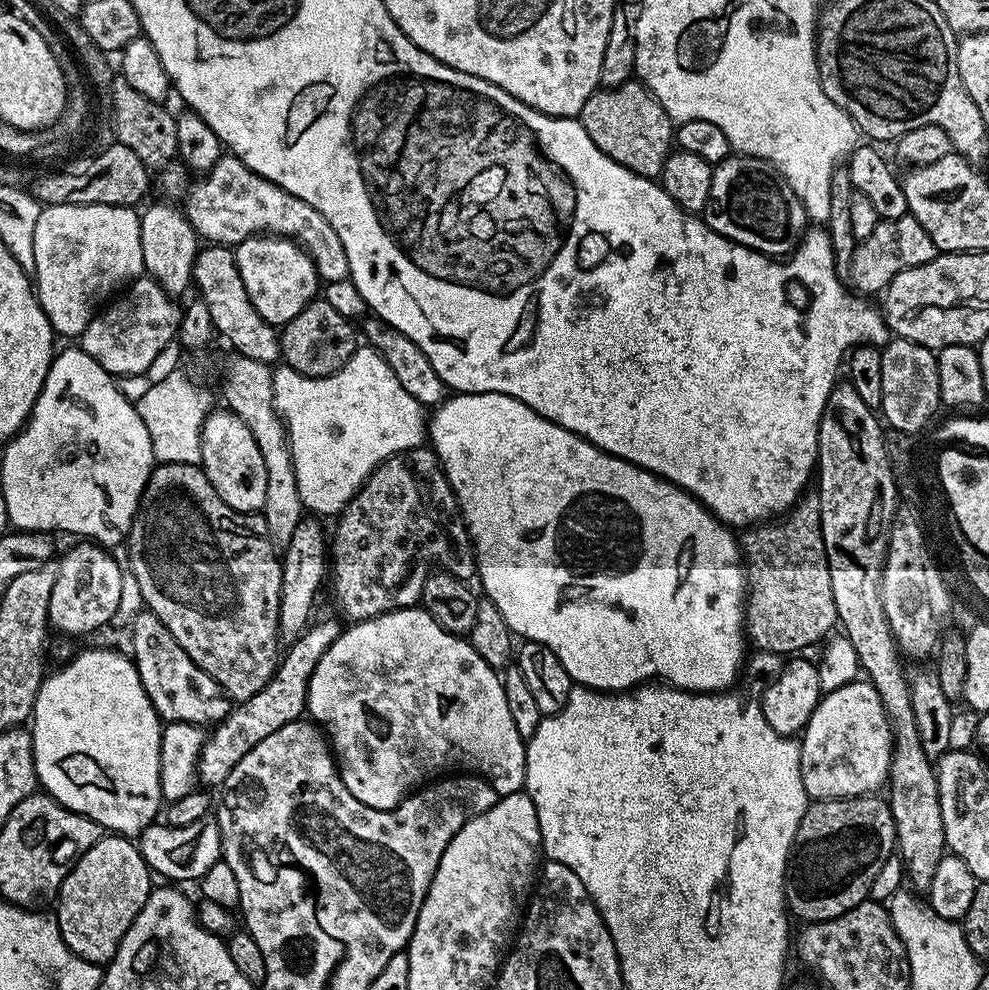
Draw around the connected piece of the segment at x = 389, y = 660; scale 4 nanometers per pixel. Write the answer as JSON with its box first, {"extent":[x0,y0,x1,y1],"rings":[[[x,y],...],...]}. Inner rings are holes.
{"extent":[306,607,526,812],"rings":[[[423,607],[399,608],[393,612],[387,612],[345,627],[341,631],[340,637],[322,654],[322,658],[310,678],[306,712],[326,733],[346,790],[350,790],[350,794],[354,794],[354,798],[358,798],[358,802],[371,808],[377,808],[383,812],[388,808],[395,808],[405,796],[413,790],[419,789],[425,782],[431,781],[433,777],[440,774],[435,774],[435,772],[440,772],[443,768],[456,767],[452,769],[464,774],[483,776],[491,784],[497,797],[508,796],[510,793],[521,791],[524,788],[526,741],[518,734],[518,730],[514,726],[514,718],[510,718],[510,709],[506,707],[503,679],[498,675],[497,669],[491,668],[489,664],[482,662],[482,658],[478,658],[478,654],[472,649],[467,639],[450,634],[442,626],[438,626],[438,622],[434,622],[432,615],[424,611]]]}

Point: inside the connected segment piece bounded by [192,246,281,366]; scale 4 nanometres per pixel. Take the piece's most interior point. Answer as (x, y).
(215, 274)

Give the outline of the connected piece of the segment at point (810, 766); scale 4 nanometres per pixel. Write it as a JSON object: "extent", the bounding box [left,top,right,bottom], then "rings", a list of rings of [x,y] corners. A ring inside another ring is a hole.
{"extent":[800,678,892,801],"rings":[[[857,678],[833,692],[821,695],[820,704],[804,727],[800,740],[800,769],[802,786],[806,786],[813,801],[841,801],[850,796],[867,796],[881,791],[888,783],[892,761],[892,724],[882,706],[878,690],[867,679]]]}

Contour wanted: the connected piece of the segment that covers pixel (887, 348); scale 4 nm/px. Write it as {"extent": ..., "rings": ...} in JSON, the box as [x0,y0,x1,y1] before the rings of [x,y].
{"extent":[879,338,942,434],"rings":[[[892,338],[880,348],[880,357],[882,358],[882,406],[879,411],[887,427],[897,432],[919,434],[927,426],[928,419],[942,408],[938,390],[936,352],[918,342]]]}

